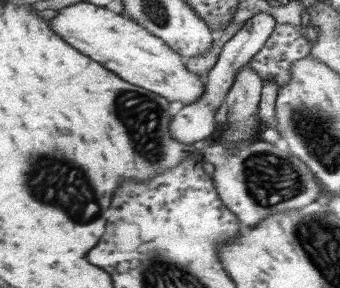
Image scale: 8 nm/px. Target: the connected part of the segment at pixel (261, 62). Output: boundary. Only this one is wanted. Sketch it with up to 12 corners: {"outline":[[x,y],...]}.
{"outline":[[306,21],[275,23],[261,50],[247,63],[279,88],[294,61],[311,51]]}

